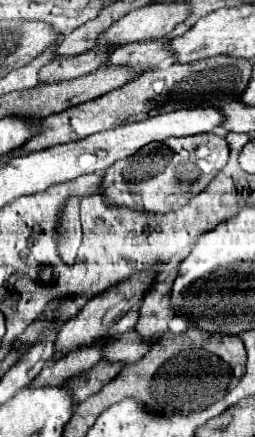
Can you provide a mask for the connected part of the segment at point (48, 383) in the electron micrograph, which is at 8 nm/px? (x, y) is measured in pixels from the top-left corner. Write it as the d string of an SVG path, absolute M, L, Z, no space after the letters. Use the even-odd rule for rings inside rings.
M95 343L89 349L73 351L69 355L53 355L45 361L41 373L29 383L29 387L33 387L33 389L37 389L37 387L61 387L65 381L89 371L99 361L101 361L99 343Z

